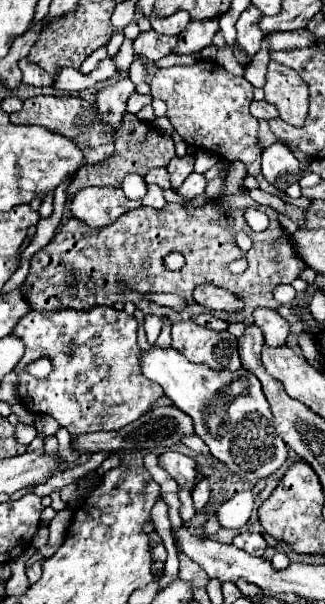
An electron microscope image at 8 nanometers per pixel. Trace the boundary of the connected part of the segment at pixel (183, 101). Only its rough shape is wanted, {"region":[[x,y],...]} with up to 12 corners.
{"region":[[212,60],[158,68],[152,98],[190,146],[260,188],[254,86]]}

